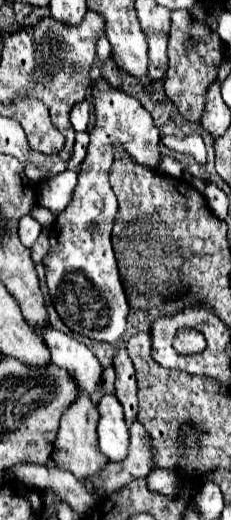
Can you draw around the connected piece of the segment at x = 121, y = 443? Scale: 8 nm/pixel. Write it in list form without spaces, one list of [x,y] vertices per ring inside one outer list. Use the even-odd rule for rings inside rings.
[[[112,394],[104,396],[98,402],[98,412],[98,442],[102,454],[108,456],[108,460],[124,460],[128,456],[130,434],[118,398]]]

